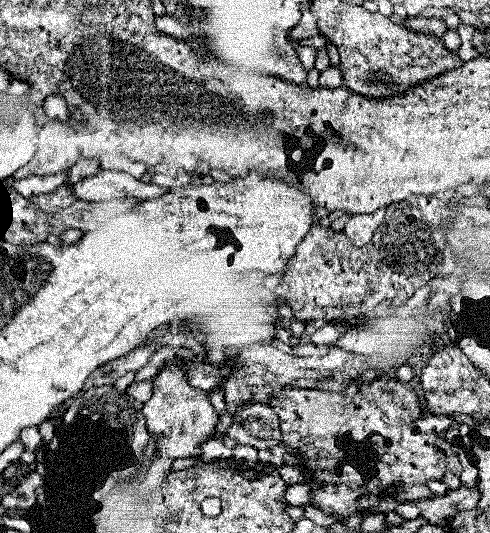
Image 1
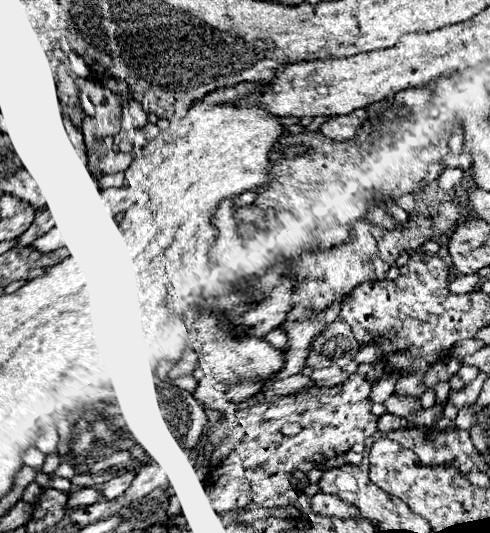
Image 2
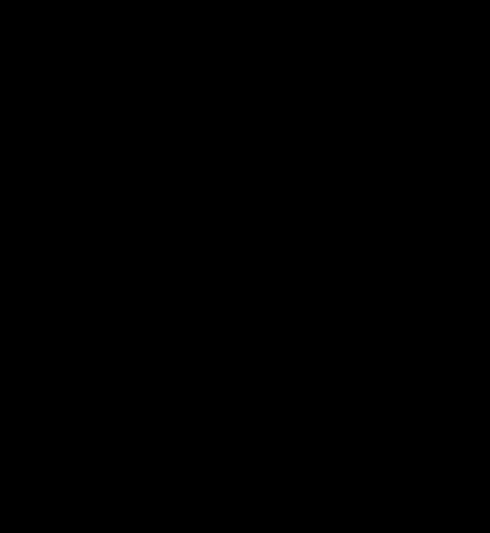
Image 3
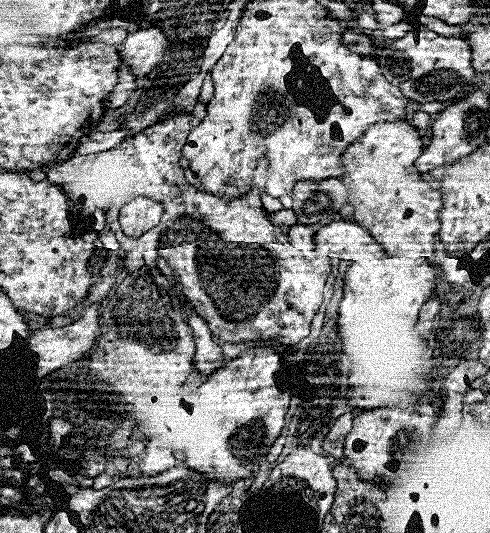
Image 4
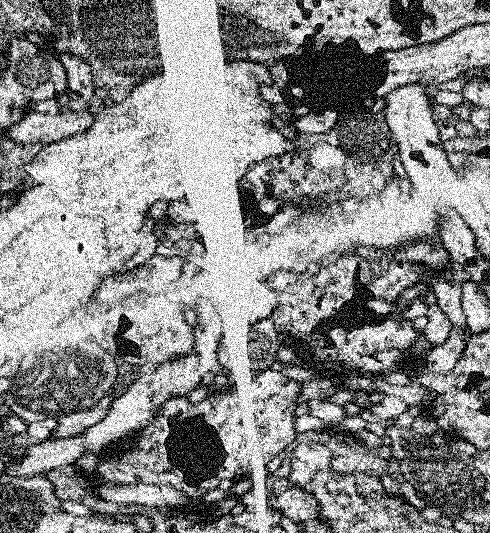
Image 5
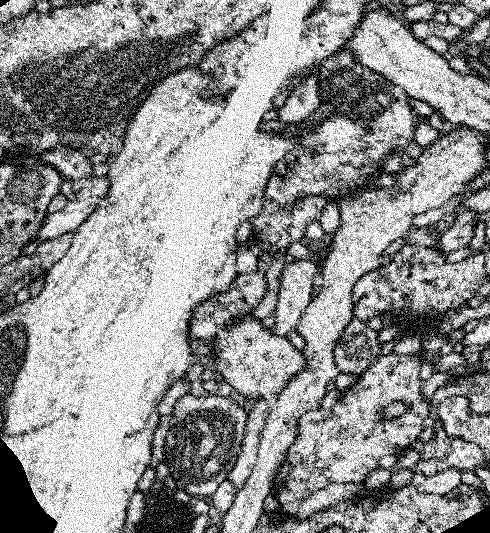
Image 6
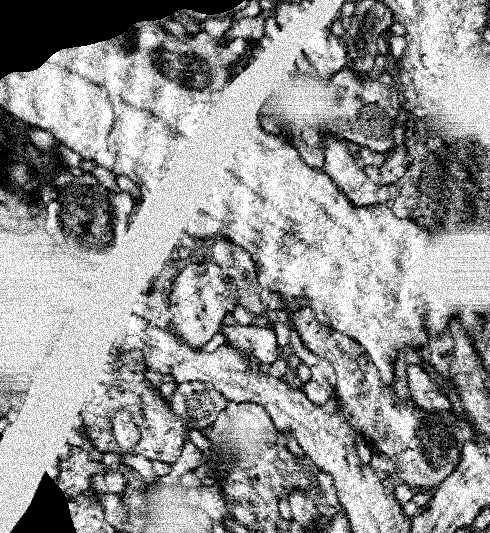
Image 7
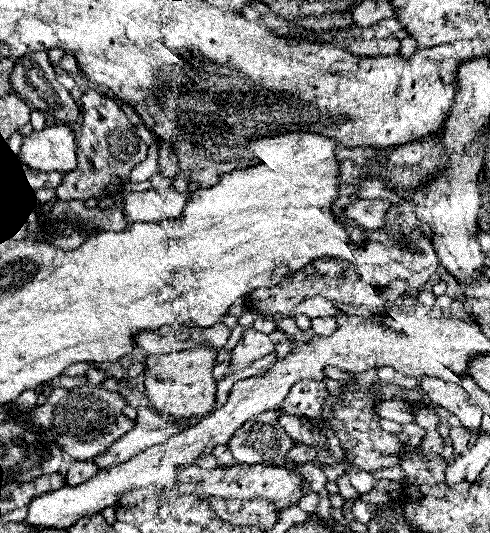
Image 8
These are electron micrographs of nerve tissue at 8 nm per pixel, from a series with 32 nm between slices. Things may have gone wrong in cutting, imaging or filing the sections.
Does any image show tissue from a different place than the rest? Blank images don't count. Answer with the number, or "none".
4

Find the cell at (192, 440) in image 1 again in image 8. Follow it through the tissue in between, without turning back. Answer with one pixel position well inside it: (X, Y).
(180, 386)

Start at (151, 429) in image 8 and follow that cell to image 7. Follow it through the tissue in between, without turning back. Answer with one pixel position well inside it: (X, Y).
(153, 308)

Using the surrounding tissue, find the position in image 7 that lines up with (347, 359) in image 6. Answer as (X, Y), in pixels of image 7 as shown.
(189, 393)

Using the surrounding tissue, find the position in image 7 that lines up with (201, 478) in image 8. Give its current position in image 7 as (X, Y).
(139, 381)

